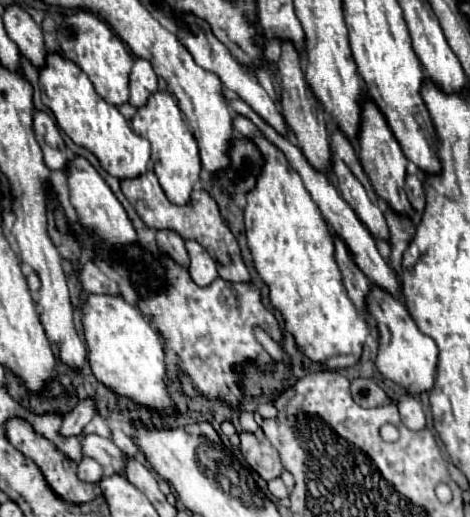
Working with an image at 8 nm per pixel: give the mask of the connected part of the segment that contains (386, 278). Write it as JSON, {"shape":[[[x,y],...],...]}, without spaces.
{"shape":[[[235,99],[235,101],[229,101],[229,105],[231,105],[239,115],[251,119],[251,121],[259,127],[259,131],[261,131],[261,133],[263,133],[275,147],[279,147],[279,149],[285,153],[289,165],[301,175],[301,179],[303,179],[303,183],[305,183],[305,189],[311,193],[313,201],[315,201],[317,207],[321,209],[321,213],[323,213],[325,221],[329,223],[329,227],[333,227],[335,235],[337,235],[339,239],[343,239],[343,243],[347,245],[347,251],[351,253],[351,259],[355,261],[355,265],[357,265],[357,267],[359,267],[359,269],[361,269],[361,271],[363,271],[363,273],[365,273],[377,287],[387,289],[387,293],[391,293],[393,297],[399,295],[399,293],[401,293],[401,285],[399,285],[399,279],[397,279],[395,271],[391,269],[391,265],[387,265],[387,263],[383,261],[383,257],[381,257],[379,251],[377,251],[377,245],[375,245],[373,235],[371,235],[369,229],[359,221],[359,217],[353,213],[353,209],[349,207],[349,203],[337,193],[337,187],[333,185],[333,181],[331,181],[325,173],[315,171],[315,169],[305,161],[305,157],[303,157],[303,153],[299,151],[299,147],[293,145],[291,141],[287,141],[287,137],[275,133],[275,129],[271,129],[271,125],[267,125],[267,123],[265,123],[265,121],[263,121],[263,119],[261,119],[261,117],[247,105],[247,103],[243,103],[241,99]]]}

